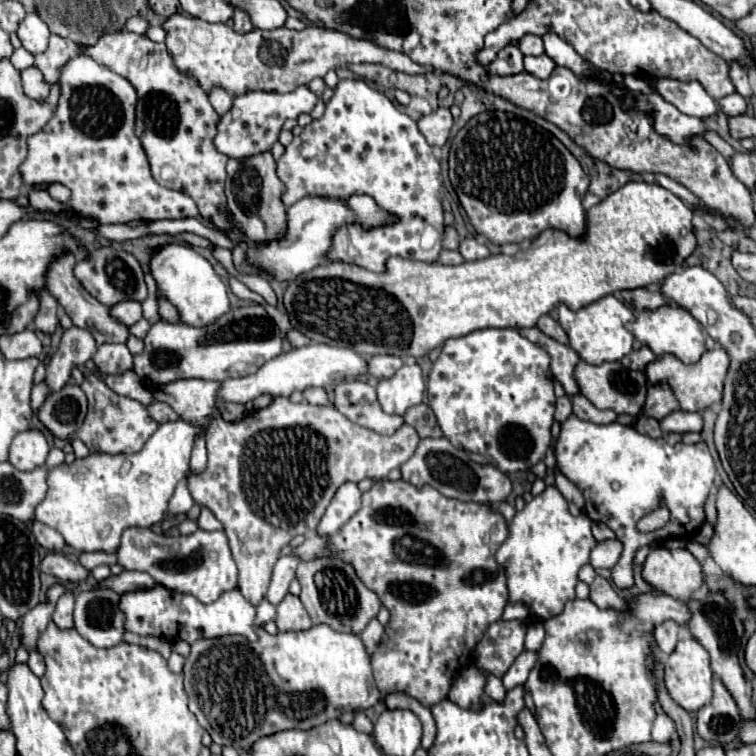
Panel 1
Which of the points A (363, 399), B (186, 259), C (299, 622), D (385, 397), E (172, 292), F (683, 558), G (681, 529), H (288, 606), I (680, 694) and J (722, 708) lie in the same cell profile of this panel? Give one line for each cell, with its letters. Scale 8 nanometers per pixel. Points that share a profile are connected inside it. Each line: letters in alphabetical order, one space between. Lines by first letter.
A
B E
C H
D
F
G
I
J

